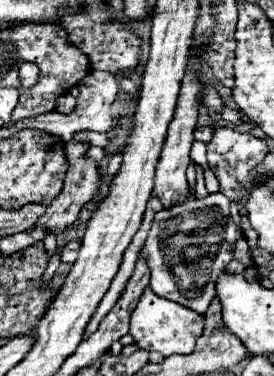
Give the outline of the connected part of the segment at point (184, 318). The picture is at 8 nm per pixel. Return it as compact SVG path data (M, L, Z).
M147 289L133 315L131 315L131 329L129 333L133 335L135 343L147 351L159 351L163 357L169 357L173 353L193 353L193 347L197 343L197 339L203 333L203 325L205 325L205 317L197 315L193 311L189 311L187 307L181 307L173 301L161 299L157 297L151 289Z

